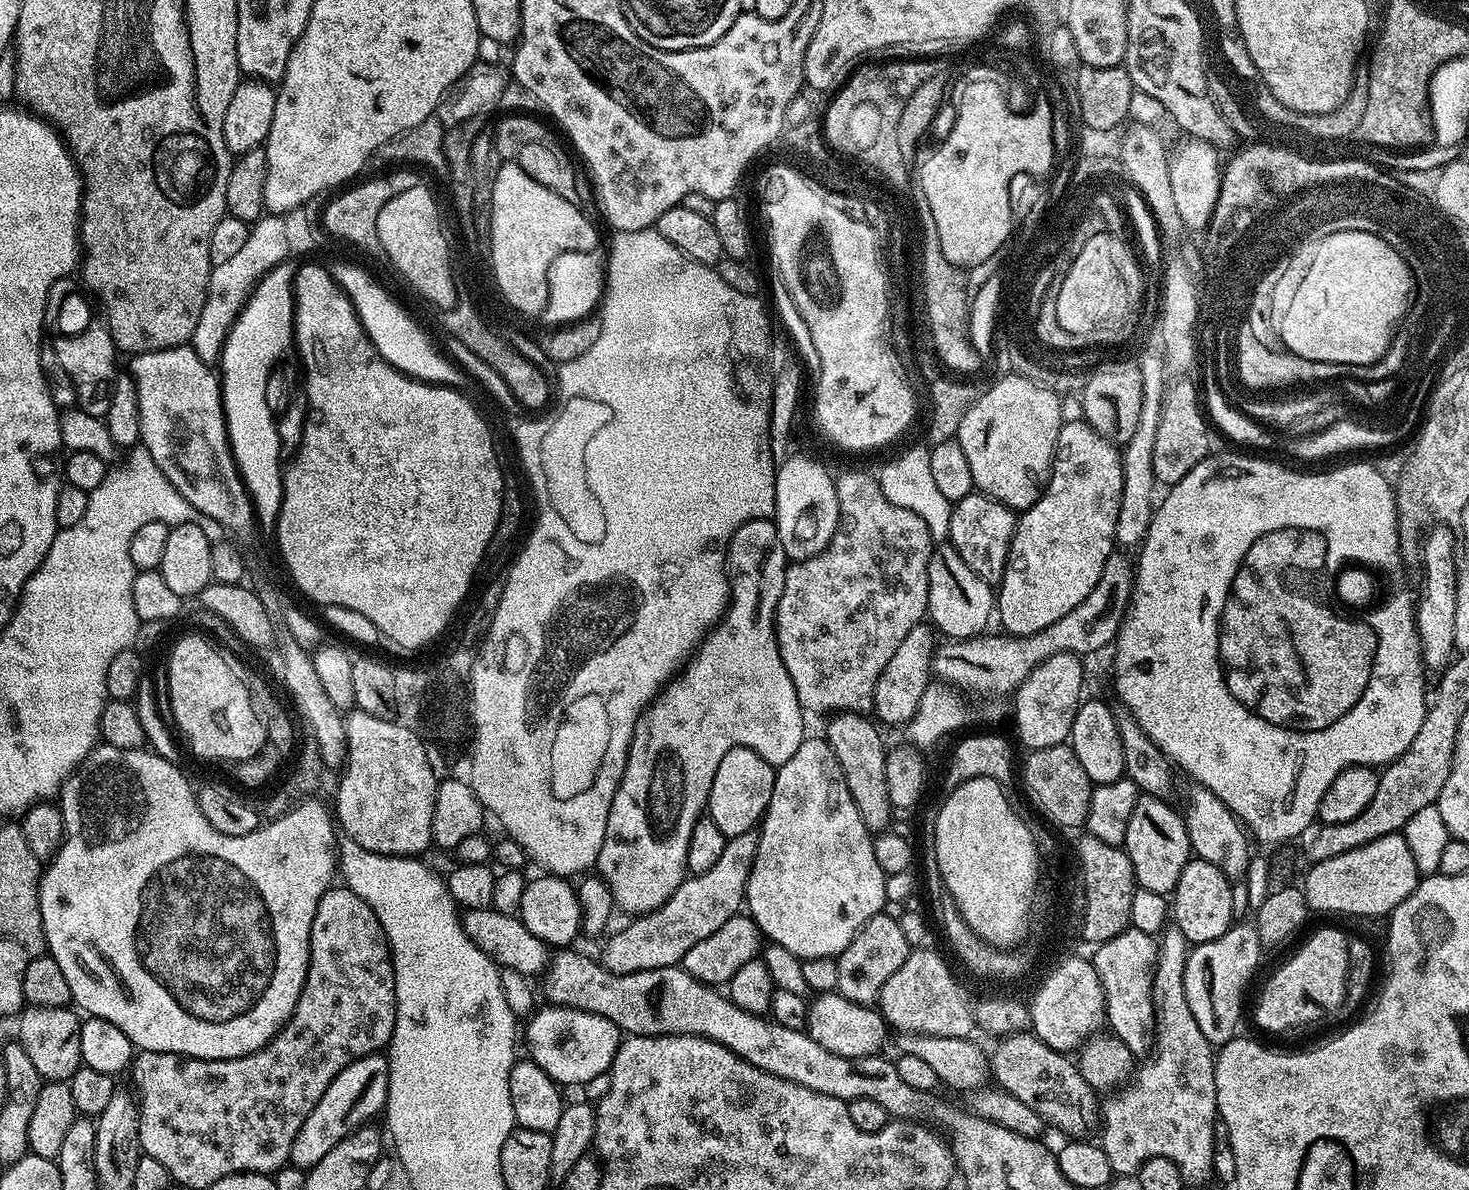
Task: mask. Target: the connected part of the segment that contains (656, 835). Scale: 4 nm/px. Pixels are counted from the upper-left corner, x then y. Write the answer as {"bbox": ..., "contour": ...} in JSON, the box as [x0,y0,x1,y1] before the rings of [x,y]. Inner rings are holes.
{"bbox":[595,519,806,914],"contour":[[[771,519],[751,520],[737,530],[728,544],[730,603],[720,623],[705,637],[682,674],[670,680],[638,718],[632,745],[628,747],[628,761],[610,806],[606,838],[602,838],[600,857],[595,862],[619,911],[621,908],[631,914],[653,912],[686,879],[690,834],[705,811],[714,770],[718,770],[718,762],[726,758],[731,748],[762,750],[767,764],[779,766],[790,762],[806,739],[806,713],[798,702],[790,674],[786,674],[776,641],[776,607],[778,598],[782,598],[789,563]]]}

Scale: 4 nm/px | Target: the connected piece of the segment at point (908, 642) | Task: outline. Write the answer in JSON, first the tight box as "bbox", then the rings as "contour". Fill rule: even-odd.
{"bbox":[872,622,938,725],"contour":[[[921,622],[918,626],[914,626],[914,630],[910,630],[910,634],[906,634],[902,646],[898,646],[894,658],[890,658],[886,670],[882,670],[882,674],[878,678],[878,686],[874,686],[872,695],[874,716],[881,725],[907,725],[918,710],[923,692],[927,690],[934,676],[934,657],[938,651],[935,635],[937,636],[937,633],[931,623]]]}

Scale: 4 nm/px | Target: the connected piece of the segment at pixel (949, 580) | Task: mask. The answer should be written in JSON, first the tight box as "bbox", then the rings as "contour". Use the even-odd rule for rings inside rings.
{"bbox":[928,542,994,641],"contour":[[[940,542],[933,547],[932,557],[928,563],[928,611],[931,623],[935,625],[941,633],[948,635],[953,641],[970,640],[974,636],[979,636],[985,631],[988,619],[994,616],[994,588],[993,585],[982,582],[966,562],[962,562],[962,554],[954,550],[951,542]]]}

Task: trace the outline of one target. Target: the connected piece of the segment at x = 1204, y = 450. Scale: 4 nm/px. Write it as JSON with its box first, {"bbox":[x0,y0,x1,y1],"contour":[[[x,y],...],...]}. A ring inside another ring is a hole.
{"bbox":[1153,379,1210,486],"contour":[[[1177,379],[1164,394],[1161,421],[1158,422],[1153,450],[1153,474],[1155,483],[1160,486],[1162,484],[1171,486],[1186,478],[1186,474],[1190,474],[1190,470],[1194,470],[1194,466],[1198,466],[1198,462],[1202,462],[1210,452],[1208,448],[1210,424],[1205,413],[1204,416],[1200,413],[1200,396],[1189,380]]]}

